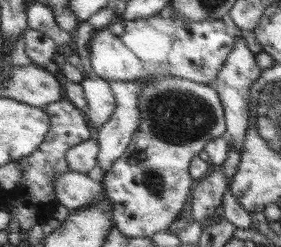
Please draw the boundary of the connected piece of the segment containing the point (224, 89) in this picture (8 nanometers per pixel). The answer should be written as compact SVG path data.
M241 36L235 38L233 48L225 57L225 62L221 64L221 69L217 72L217 78L215 78L212 86L220 99L220 104L224 111L224 124L226 127L224 137L233 146L233 150L239 153L241 152L243 136L245 136L248 126L248 118L251 116L248 90L251 88L251 84L259 78L260 68L255 62L253 53L247 49L245 40Z

